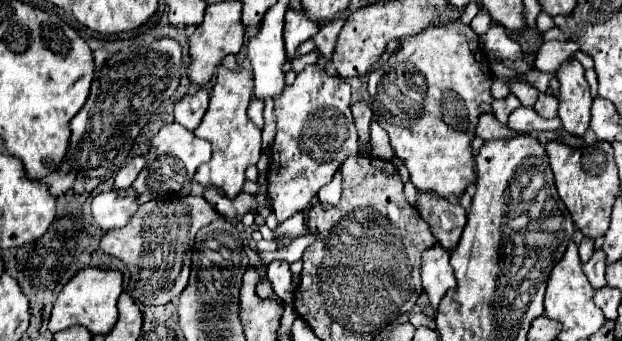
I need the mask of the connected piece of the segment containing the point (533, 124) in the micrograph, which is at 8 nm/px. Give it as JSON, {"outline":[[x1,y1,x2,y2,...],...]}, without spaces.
{"outline":[[521,106,515,112,511,112,507,126,515,132,547,132,547,130,559,130,561,120,559,120,559,116,543,118,533,108]]}

